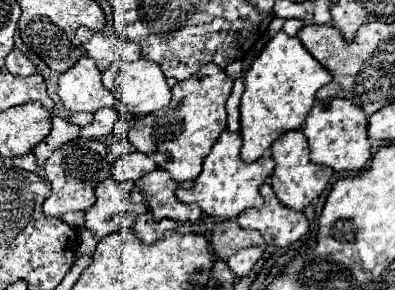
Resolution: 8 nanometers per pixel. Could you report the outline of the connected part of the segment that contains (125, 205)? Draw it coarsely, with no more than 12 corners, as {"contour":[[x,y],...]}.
{"contour":[[132,182],[96,186],[84,226],[96,242],[132,228],[144,206],[130,200]]}

